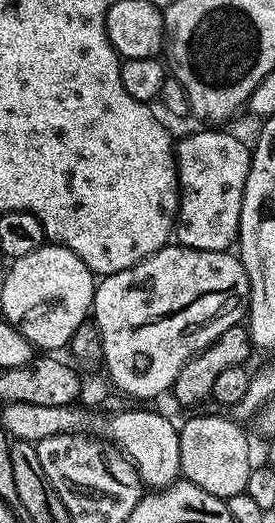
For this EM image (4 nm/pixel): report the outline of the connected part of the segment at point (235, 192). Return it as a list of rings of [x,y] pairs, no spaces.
[[[201,129],[178,142],[175,147],[179,180],[179,210],[175,220],[175,239],[180,246],[200,248],[201,234],[209,223],[224,219],[237,221],[250,166],[251,147],[228,135],[225,129]]]

